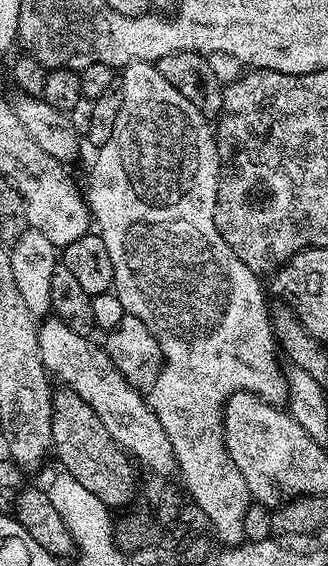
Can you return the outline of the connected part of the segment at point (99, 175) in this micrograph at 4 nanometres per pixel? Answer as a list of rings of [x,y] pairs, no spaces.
[[[135,60],[122,70],[118,87],[122,94],[122,106],[118,110],[118,118],[114,122],[114,134],[95,153],[96,161],[92,164],[92,177],[86,187],[86,199],[93,221],[100,223],[98,234],[102,242],[106,242],[106,250],[110,250],[110,262],[114,262],[114,278],[112,288],[115,291],[118,302],[122,302],[127,315],[138,318],[150,330],[150,334],[156,336],[158,346],[163,356],[163,368],[158,374],[154,386],[146,392],[148,405],[154,410],[158,422],[162,422],[162,430],[166,430],[166,438],[170,438],[170,446],[174,446],[174,458],[176,459],[176,472],[184,479],[183,487],[188,487],[187,495],[192,495],[191,503],[210,518],[212,529],[216,531],[217,541],[224,546],[239,546],[245,543],[243,523],[249,505],[253,503],[250,490],[246,486],[246,478],[234,464],[226,446],[224,445],[224,403],[236,392],[249,392],[255,396],[261,396],[268,404],[283,405],[288,399],[288,377],[285,369],[280,369],[281,357],[278,355],[278,345],[272,334],[272,318],[270,304],[264,301],[266,288],[260,285],[261,277],[252,271],[234,250],[218,234],[218,226],[214,222],[214,206],[218,198],[218,182],[221,174],[221,161],[216,149],[216,137],[213,125],[196,109],[194,102],[186,102],[166,78],[158,71],[155,63],[147,60]]]

